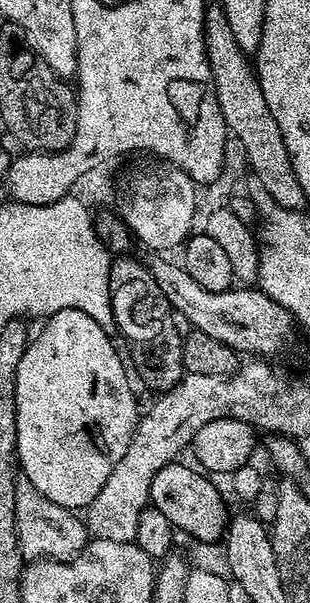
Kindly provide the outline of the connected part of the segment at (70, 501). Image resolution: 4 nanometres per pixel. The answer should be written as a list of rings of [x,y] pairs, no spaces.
[[[61,309],[49,314],[45,318],[44,324],[46,326],[39,333],[33,334],[30,344],[26,346],[24,351],[24,359],[20,359],[20,367],[16,367],[18,465],[21,476],[29,479],[32,487],[36,487],[36,491],[40,491],[40,495],[48,495],[48,499],[52,499],[52,503],[60,503],[60,507],[65,509],[82,511],[92,503],[92,499],[96,499],[96,495],[100,495],[100,487],[104,487],[108,475],[112,475],[112,467],[116,467],[116,463],[120,463],[120,459],[124,459],[124,451],[128,451],[128,443],[132,439],[134,428],[138,425],[140,408],[138,409],[138,401],[134,398],[134,389],[130,386],[131,374],[128,369],[128,374],[126,374],[126,369],[122,366],[122,357],[118,354],[117,347],[110,342],[112,340],[111,334],[104,332],[100,323],[96,323],[96,319],[92,319],[92,315],[79,309]]]

